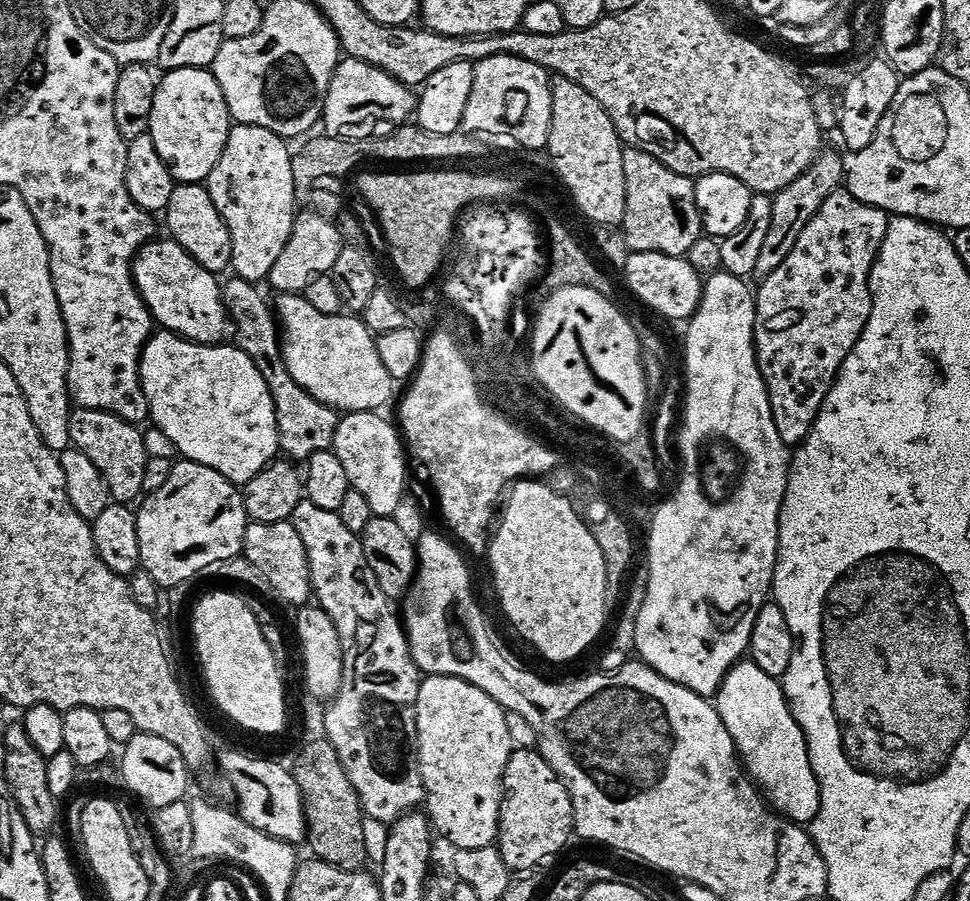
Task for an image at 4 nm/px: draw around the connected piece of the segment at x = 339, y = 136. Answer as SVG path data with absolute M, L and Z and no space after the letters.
M344 58L334 70L334 74L330 78L330 86L326 90L322 132L323 135L335 140L359 140L365 136L377 135L378 129L384 134L391 133L397 126L407 125L413 116L414 92L409 85L386 74L378 66Z

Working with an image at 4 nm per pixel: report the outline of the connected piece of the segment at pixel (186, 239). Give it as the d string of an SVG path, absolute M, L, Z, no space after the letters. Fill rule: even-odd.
M177 184L174 194L170 194L170 206L166 213L168 219L167 235L176 240L186 254L190 254L207 270L217 274L226 273L232 267L232 243L230 230L214 206L204 184Z

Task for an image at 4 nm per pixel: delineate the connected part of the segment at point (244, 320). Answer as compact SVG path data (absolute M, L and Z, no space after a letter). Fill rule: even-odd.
M232 278L232 281L229 284L225 283L222 288L224 306L228 310L230 324L234 329L234 336L236 332L235 343L258 366L262 378L266 378L266 386L270 390L272 405L276 411L276 429L280 435L280 452L293 461L307 462L314 454L327 452L331 449L334 442L334 434L340 425L340 416L335 408L327 408L325 404L318 402L310 394L306 394L306 390L294 380L290 370L286 370L282 351L282 336L278 331L278 320L274 315L273 305L264 301L264 296L259 292L260 290L257 285L252 284L249 280Z

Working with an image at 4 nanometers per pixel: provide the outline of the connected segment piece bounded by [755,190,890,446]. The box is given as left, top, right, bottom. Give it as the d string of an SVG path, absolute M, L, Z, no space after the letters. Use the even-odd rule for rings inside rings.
M837 190L802 230L790 258L759 285L756 297L756 360L766 382L770 406L782 442L799 446L810 434L836 376L854 350L872 309L872 265L884 242L890 220L879 208L855 200L847 190Z

